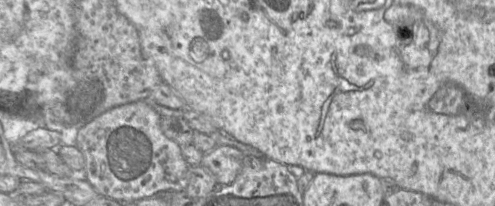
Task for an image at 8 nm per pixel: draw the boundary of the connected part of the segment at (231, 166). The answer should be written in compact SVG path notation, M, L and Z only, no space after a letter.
M217 146L203 154L201 166L208 168L219 186L231 184L242 169L244 153L232 146Z

